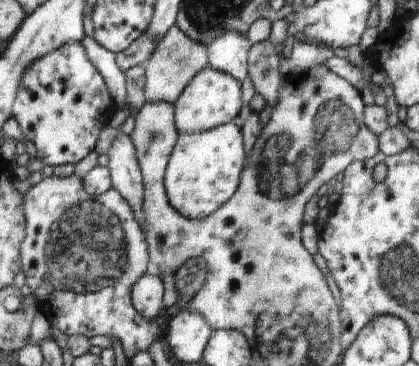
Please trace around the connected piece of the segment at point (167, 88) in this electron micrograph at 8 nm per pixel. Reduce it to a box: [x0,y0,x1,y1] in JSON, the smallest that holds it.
[141,25,209,105]

